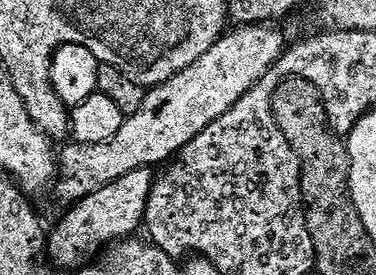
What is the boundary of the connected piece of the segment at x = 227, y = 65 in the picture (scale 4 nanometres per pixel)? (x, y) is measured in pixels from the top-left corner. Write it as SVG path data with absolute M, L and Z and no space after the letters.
M240 24L229 29L190 68L160 86L151 87L144 95L142 108L125 117L113 139L102 144L67 143L70 145L61 149L58 158L59 176L54 184L57 196L67 204L75 204L129 172L154 168L174 158L190 140L214 124L214 120L226 116L284 55L284 34L276 28L272 24Z

